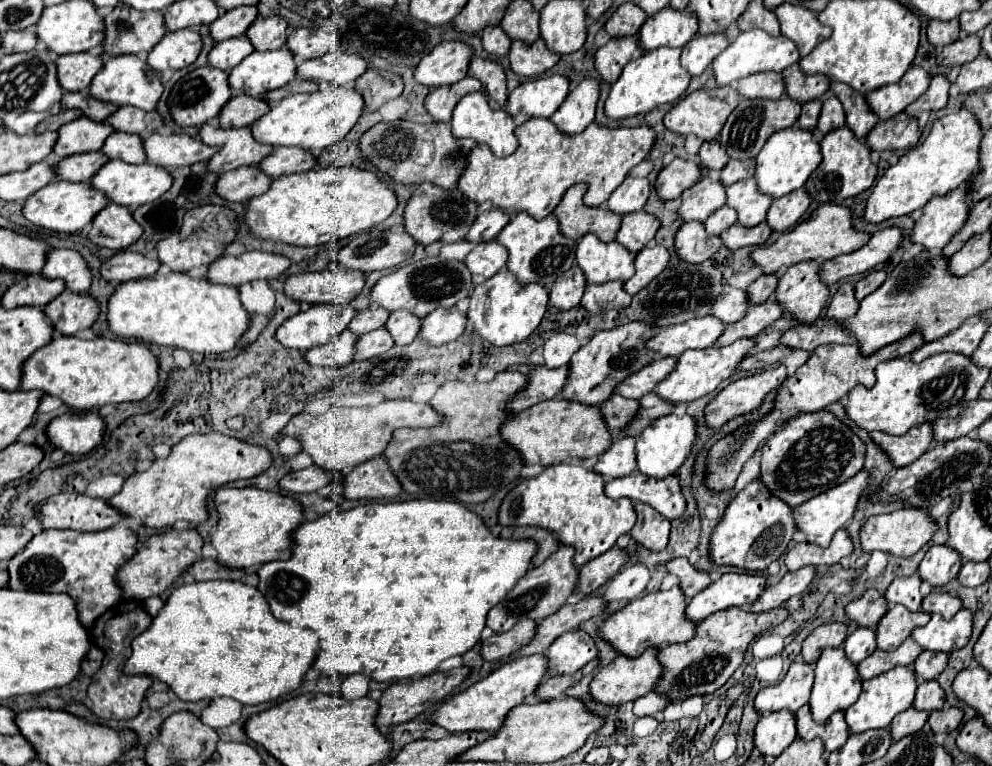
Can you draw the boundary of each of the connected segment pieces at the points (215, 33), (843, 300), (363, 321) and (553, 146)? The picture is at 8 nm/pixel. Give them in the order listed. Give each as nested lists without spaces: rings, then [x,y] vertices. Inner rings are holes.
[[[239,6],[239,8],[233,8],[233,10],[221,14],[209,26],[211,38],[215,42],[223,42],[223,40],[229,40],[229,38],[243,36],[255,18],[257,18],[257,8],[255,6]]]
[[[845,282],[839,286],[839,290],[833,294],[829,308],[827,308],[827,316],[829,318],[837,318],[839,322],[843,322],[845,318],[857,314],[857,298],[855,298],[855,290],[851,282]]]
[[[367,308],[363,312],[359,312],[351,322],[349,322],[349,330],[353,330],[353,334],[361,336],[365,332],[371,332],[375,328],[381,328],[389,318],[389,312],[387,310],[381,310],[381,308]]]
[[[531,118],[525,124],[517,126],[515,136],[519,140],[519,148],[507,158],[495,158],[487,146],[475,146],[469,152],[467,166],[457,180],[457,188],[461,190],[461,194],[465,194],[465,198],[469,198],[477,204],[491,202],[493,208],[499,208],[509,216],[513,216],[517,212],[529,212],[537,220],[543,220],[545,216],[549,216],[555,210],[555,206],[559,204],[563,192],[569,186],[579,184],[579,182],[587,184],[587,192],[583,196],[583,202],[591,208],[603,206],[605,200],[611,196],[611,192],[625,180],[627,172],[633,166],[637,166],[641,160],[645,160],[647,152],[653,146],[653,140],[655,140],[655,132],[649,126],[601,128],[595,122],[589,124],[581,134],[569,138],[569,136],[563,136],[551,120],[541,120],[541,118]]]

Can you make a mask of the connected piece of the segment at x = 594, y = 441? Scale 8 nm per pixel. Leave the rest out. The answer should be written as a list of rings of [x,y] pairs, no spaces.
[[[557,396],[553,400],[539,402],[533,408],[527,408],[527,410],[515,414],[515,418],[511,416],[503,424],[501,432],[503,432],[505,442],[509,442],[517,450],[521,450],[521,456],[523,456],[527,466],[529,464],[551,466],[551,464],[559,464],[559,462],[565,462],[565,460],[571,460],[571,458],[591,458],[591,456],[603,454],[611,446],[611,434],[609,434],[609,428],[605,424],[605,418],[603,418],[601,410],[597,406],[585,406],[581,402],[569,402],[561,396]]]

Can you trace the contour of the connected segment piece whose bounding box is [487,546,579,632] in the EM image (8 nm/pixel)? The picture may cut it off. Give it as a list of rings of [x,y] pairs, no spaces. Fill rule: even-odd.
[[[559,546],[555,554],[551,554],[541,566],[531,568],[521,582],[501,600],[495,608],[489,610],[487,614],[487,626],[495,632],[505,632],[513,628],[519,620],[533,618],[533,620],[543,620],[549,614],[555,614],[571,596],[571,592],[577,588],[577,578],[579,578],[579,568],[573,566],[573,546]]]

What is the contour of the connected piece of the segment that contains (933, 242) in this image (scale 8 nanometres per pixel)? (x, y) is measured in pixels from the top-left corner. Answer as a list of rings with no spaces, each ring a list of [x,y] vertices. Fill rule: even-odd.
[[[957,188],[945,196],[931,198],[923,208],[923,216],[915,222],[911,240],[923,244],[927,250],[945,248],[945,244],[949,244],[949,238],[961,230],[965,214],[969,214],[965,188]]]

